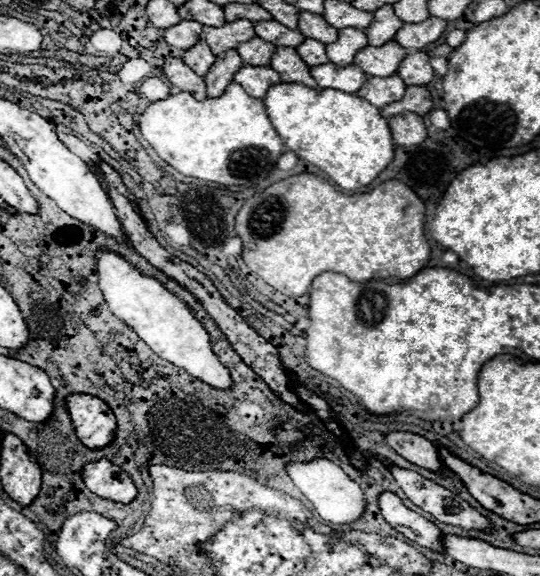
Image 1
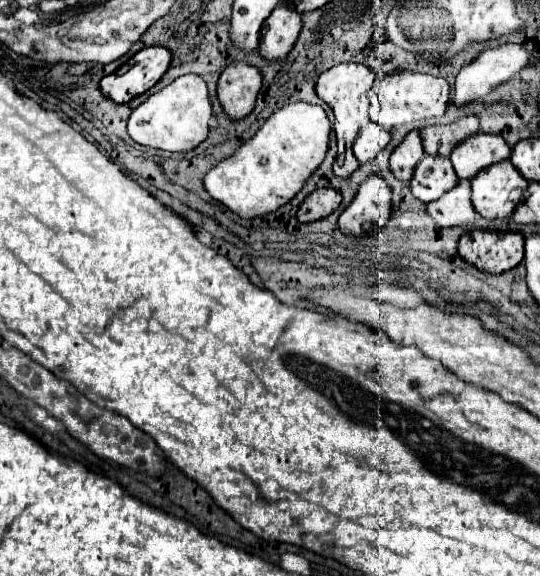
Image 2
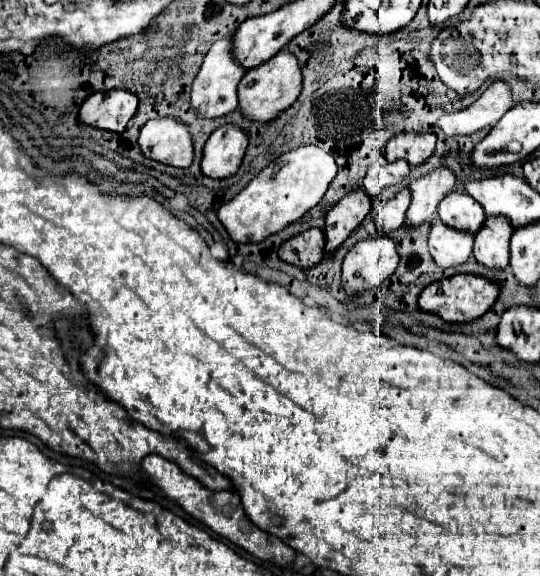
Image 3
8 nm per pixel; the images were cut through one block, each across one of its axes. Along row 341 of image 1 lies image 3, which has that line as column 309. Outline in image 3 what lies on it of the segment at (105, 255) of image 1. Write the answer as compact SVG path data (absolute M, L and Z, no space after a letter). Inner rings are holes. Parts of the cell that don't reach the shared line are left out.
M314 144L296 146L270 162L248 186L218 210L218 218L234 242L260 242L300 220L324 196L338 166L332 154Z

